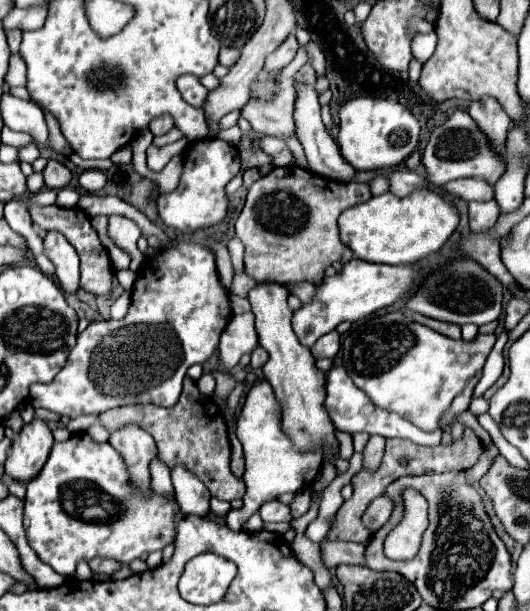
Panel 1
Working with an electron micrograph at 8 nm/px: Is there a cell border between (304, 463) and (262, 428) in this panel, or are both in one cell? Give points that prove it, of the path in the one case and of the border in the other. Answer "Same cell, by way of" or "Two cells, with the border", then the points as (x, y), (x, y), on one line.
Same cell, by way of (280, 451)

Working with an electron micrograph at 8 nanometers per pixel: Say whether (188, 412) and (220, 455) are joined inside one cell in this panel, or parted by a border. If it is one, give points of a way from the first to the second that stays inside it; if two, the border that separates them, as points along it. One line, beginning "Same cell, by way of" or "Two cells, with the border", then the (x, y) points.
Same cell, by way of (203, 435)

